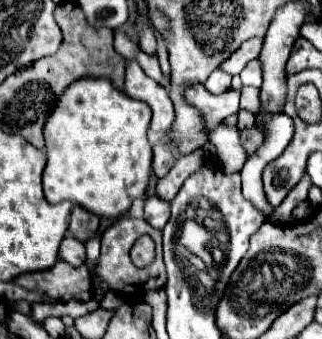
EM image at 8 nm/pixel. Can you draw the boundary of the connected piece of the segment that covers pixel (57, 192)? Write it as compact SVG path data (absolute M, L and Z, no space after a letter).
M82 78L82 82L72 82L70 88L66 90L66 94L62 94L62 98L58 100L58 106L54 108L54 114L50 114L50 118L46 120L46 130L44 130L44 138L46 138L46 154L48 154L48 164L44 168L44 196L50 204L58 204L58 202L72 202L72 204L78 204L82 206L84 210L100 216L100 218L120 218L124 216L130 206L132 206L132 198L142 198L146 188L148 188L148 182L150 182L150 168L152 168L152 146L146 138L146 132L148 132L148 124L150 124L150 108L144 104L144 102L138 102L138 100L132 100L128 98L126 94L114 90L106 78Z

